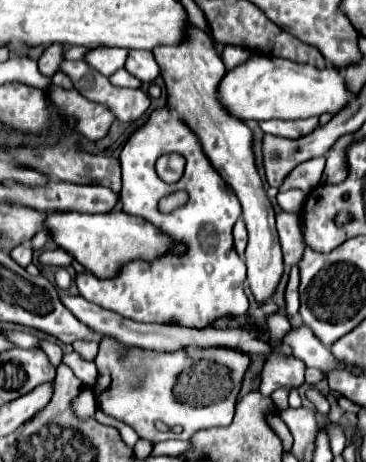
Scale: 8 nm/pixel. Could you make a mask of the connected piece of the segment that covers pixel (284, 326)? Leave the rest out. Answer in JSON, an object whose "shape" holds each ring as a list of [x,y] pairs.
{"shape":[[[275,313],[275,315],[269,315],[267,317],[267,323],[269,323],[269,335],[271,335],[271,345],[279,345],[279,339],[283,333],[287,333],[287,329],[291,329],[289,321],[285,319],[285,315],[281,313]]]}

